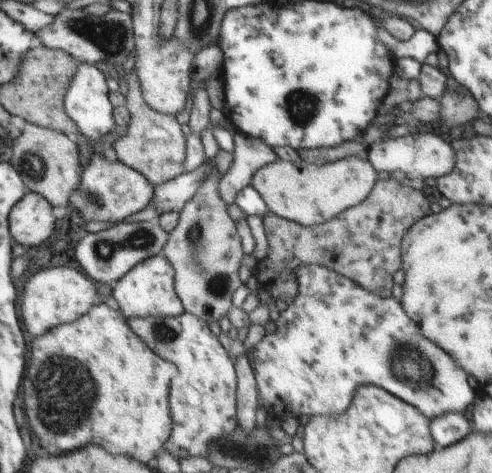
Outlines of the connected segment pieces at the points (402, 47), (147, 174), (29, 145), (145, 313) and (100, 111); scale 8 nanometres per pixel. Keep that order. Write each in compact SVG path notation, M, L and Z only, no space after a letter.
M386 24L382 28L378 28L378 37L388 47L396 60L406 58L414 58L418 60L422 66L426 62L426 56L437 52L439 49L439 42L437 38L425 29L417 30L412 36L405 38L394 38L387 29Z
M133 69L129 74L122 74L121 83L125 91L125 106L130 115L128 126L118 140L113 143L117 159L126 166L139 172L156 187L171 181L186 172L186 135L182 133L181 124L171 114L159 113L149 106L143 96L139 76Z
M25 121L21 130L20 136L13 140L13 154L9 162L20 173L26 188L41 194L60 213L80 182L80 160L75 138L28 121Z
M162 254L139 262L113 284L112 295L118 302L121 313L126 317L173 317L185 312L176 294L173 282L175 270Z
M77 62L77 69L72 77L67 95L64 99L64 106L70 118L78 128L77 136L85 136L92 140L98 140L104 134L108 134L116 126L113 117L113 104L106 86L107 71L99 66Z

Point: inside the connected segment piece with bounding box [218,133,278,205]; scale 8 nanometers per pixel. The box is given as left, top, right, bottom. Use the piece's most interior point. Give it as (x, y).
(251, 153)

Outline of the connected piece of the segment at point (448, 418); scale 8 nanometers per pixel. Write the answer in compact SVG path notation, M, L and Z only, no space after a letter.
M452 410L429 421L431 435L438 447L447 447L462 440L473 430L473 424L463 412Z

